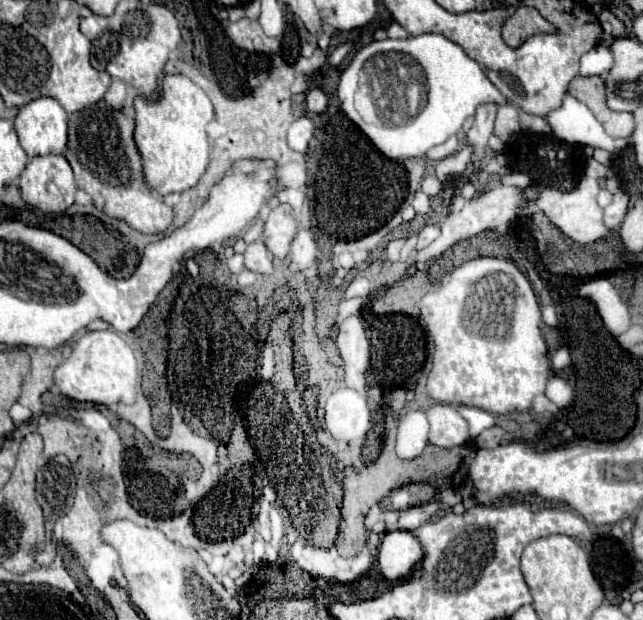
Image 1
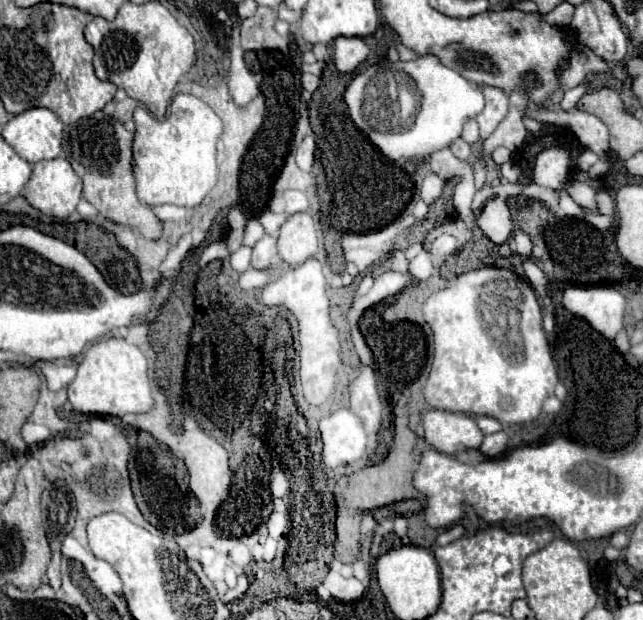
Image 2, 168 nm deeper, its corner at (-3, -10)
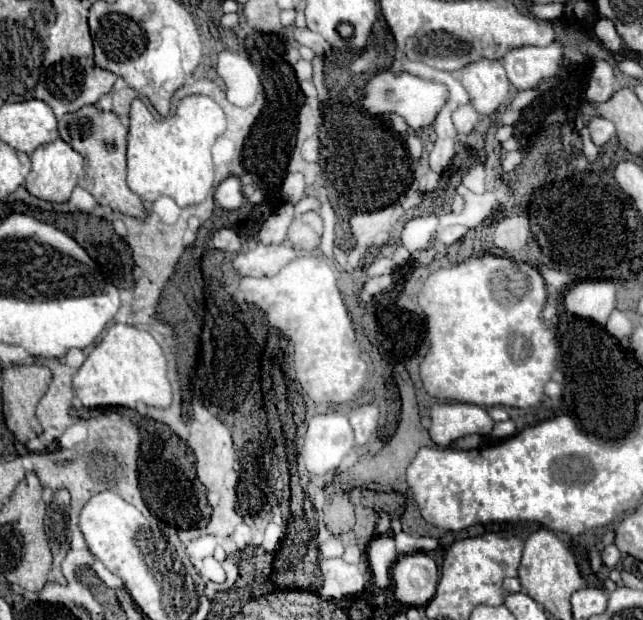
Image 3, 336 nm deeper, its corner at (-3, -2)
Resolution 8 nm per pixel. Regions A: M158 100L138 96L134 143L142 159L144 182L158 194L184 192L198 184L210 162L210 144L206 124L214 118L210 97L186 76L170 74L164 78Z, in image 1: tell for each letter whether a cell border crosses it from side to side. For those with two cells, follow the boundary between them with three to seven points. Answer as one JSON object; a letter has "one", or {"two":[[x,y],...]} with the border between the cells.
{"A":"one"}

